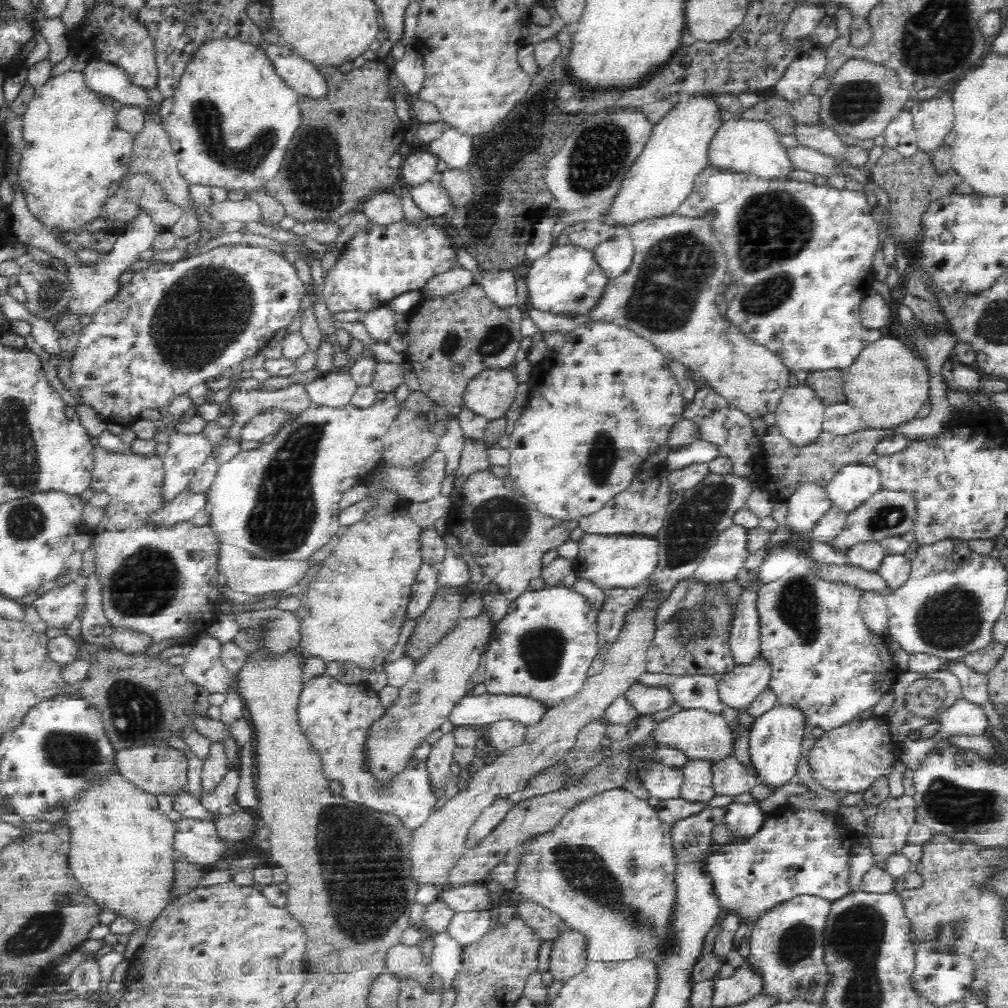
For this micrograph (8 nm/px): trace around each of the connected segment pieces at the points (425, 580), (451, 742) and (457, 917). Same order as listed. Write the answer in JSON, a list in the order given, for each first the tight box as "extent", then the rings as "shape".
[{"extent":[406,561,439,620],"shape":[[[423,561],[416,580],[412,584],[412,596],[408,602],[406,620],[420,618],[421,614],[430,606],[438,589],[439,566]]]},{"extent":[428,731,458,796],"shape":[[[454,731],[440,736],[440,740],[431,745],[432,751],[428,755],[428,771],[440,796],[443,795],[443,788],[446,786],[446,776],[454,769],[453,754],[458,748],[455,741]]]},{"extent":[447,909,490,946],"shape":[[[489,909],[457,912],[452,916],[447,930],[460,946],[472,944],[490,930]]]}]

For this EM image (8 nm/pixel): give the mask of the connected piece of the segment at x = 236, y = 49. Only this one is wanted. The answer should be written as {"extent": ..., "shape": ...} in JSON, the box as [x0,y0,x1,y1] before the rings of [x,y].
{"extent":[161,37,300,192],"shape":[[[236,37],[204,41],[185,64],[174,96],[161,102],[162,127],[168,133],[177,167],[190,184],[212,185],[233,191],[256,192],[276,174],[288,144],[300,124],[298,93],[291,89],[266,55],[266,47]]]}

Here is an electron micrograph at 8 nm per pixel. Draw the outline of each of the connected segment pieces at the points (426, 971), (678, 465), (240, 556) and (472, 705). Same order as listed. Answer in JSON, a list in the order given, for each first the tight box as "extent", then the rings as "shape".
[{"extent":[383,944,432,986],"shape":[[[397,944],[389,948],[383,956],[384,972],[393,974],[398,979],[412,977],[428,986],[432,976],[430,968],[425,966],[425,960],[420,952],[420,947]]]},{"extent":[664,440,719,473],"shape":[[[698,440],[681,446],[679,449],[672,449],[664,463],[668,472],[671,473],[672,471],[686,468],[691,464],[706,464],[718,455],[719,452],[714,444]]]},{"extent":[219,544,310,596],"shape":[[[224,544],[220,548],[219,563],[222,574],[227,578],[226,588],[234,590],[234,592],[252,594],[252,596],[289,589],[299,584],[305,573],[310,569],[310,559],[298,560],[298,562],[284,559],[264,560],[263,558],[249,555],[244,549],[230,549],[229,546]]]},{"extent":[449,694,549,728],"shape":[[[504,694],[467,695],[452,710],[449,720],[455,727],[492,725],[513,721],[528,728],[535,726],[548,712],[549,707],[540,700],[526,696]]]}]

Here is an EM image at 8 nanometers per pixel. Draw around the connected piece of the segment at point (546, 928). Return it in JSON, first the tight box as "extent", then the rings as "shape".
{"extent":[517,901,567,941],"shape":[[[523,901],[518,904],[517,913],[542,937],[543,941],[557,939],[567,927],[558,914],[532,901]]]}

